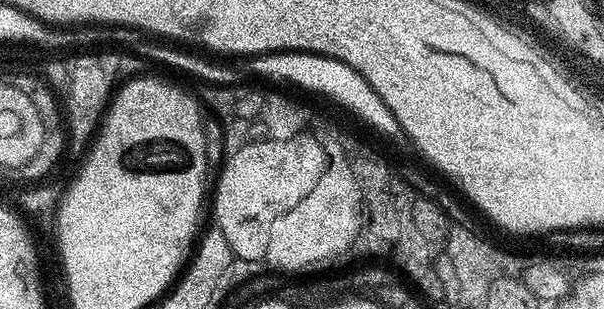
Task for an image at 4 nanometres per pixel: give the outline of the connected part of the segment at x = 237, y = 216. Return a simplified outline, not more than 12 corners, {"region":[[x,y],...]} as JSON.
{"region":[[312,140],[222,165],[213,223],[244,262],[322,168]]}

